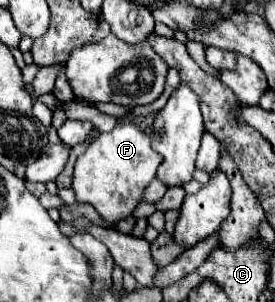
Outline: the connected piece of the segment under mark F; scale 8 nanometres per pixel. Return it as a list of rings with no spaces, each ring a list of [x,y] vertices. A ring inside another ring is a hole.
[[[120,120],[114,130],[102,132],[76,160],[72,190],[78,202],[90,202],[104,220],[116,222],[134,212],[144,188],[156,178],[160,162],[162,156],[152,150],[150,136],[134,122]]]

